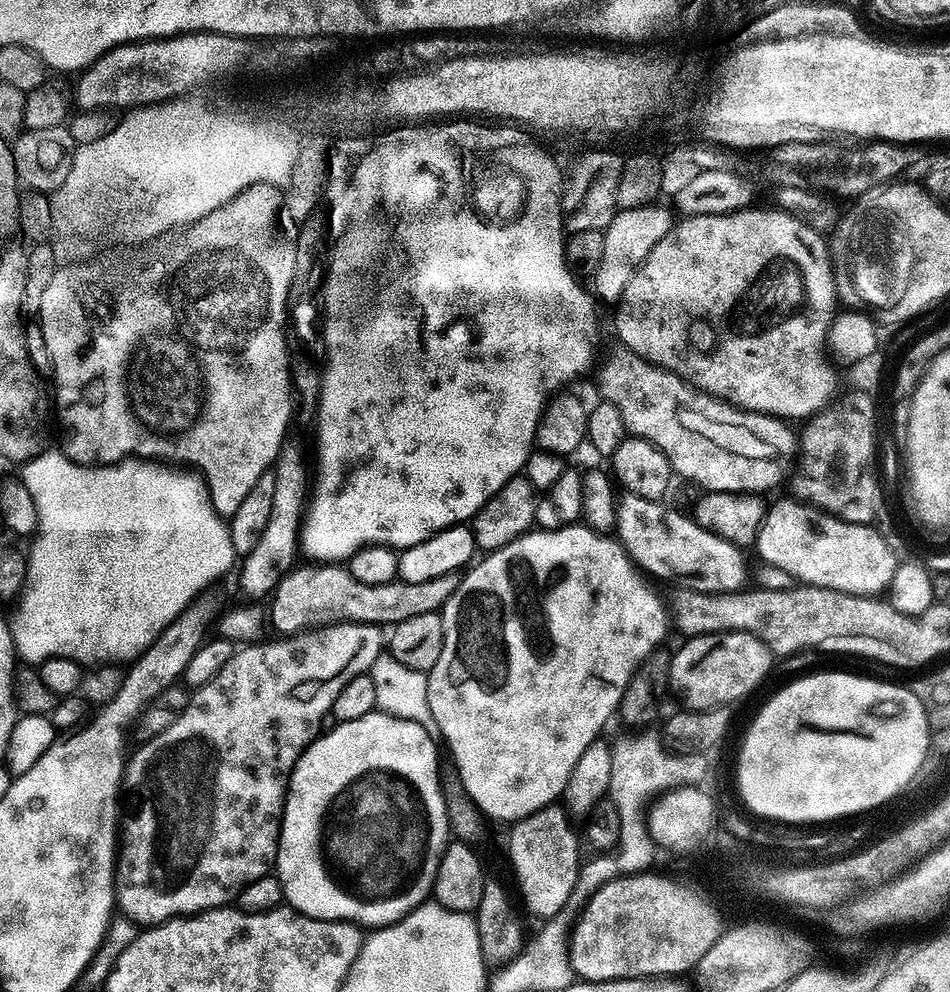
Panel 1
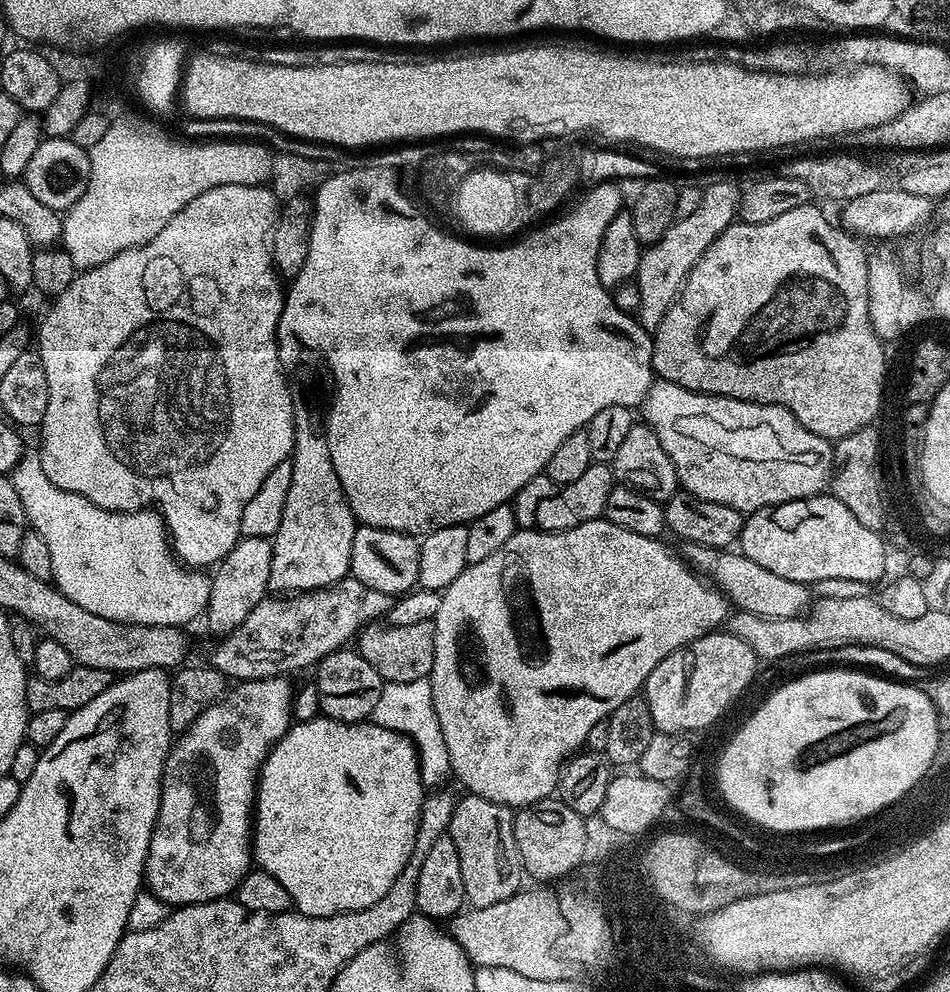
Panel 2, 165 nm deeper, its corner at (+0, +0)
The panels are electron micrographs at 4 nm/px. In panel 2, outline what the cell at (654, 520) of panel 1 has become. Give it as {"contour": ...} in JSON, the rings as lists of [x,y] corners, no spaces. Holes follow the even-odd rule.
{"contour":[[[687,543],[684,548],[685,550],[684,552],[682,551],[682,554],[687,563],[701,575],[707,576],[706,574],[708,574],[713,579],[711,581],[741,611],[758,614],[764,619],[776,619],[778,617],[803,615],[811,605],[811,589],[807,585],[794,582],[793,579],[783,578],[782,575],[774,574],[773,571],[766,570],[764,566],[758,565],[752,559],[746,558],[743,553],[725,549],[706,548],[702,547],[701,544]]]}

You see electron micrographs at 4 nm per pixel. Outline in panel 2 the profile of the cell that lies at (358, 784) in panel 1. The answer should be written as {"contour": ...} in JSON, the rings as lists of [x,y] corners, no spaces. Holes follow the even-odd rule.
{"contour":[[[317,718],[293,723],[281,740],[273,746],[264,760],[256,789],[254,805],[254,831],[252,833],[252,851],[254,860],[263,871],[274,874],[286,894],[290,894],[292,908],[303,916],[340,916],[343,912],[357,912],[374,906],[392,889],[396,879],[402,874],[406,862],[414,848],[415,835],[418,834],[420,811],[426,797],[426,789],[420,780],[420,757],[411,740],[399,736],[371,722],[343,724],[337,720]]]}

